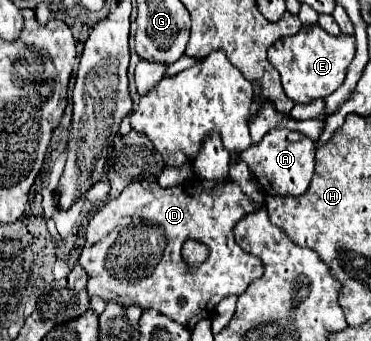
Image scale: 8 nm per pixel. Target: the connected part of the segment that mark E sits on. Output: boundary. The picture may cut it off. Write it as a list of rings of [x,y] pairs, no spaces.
[[[319,25],[309,31],[301,29],[301,33],[293,37],[285,37],[275,41],[269,47],[269,63],[279,71],[283,89],[293,103],[311,103],[315,99],[325,99],[345,81],[347,67],[355,55],[355,37],[339,35],[333,37],[325,33]]]

